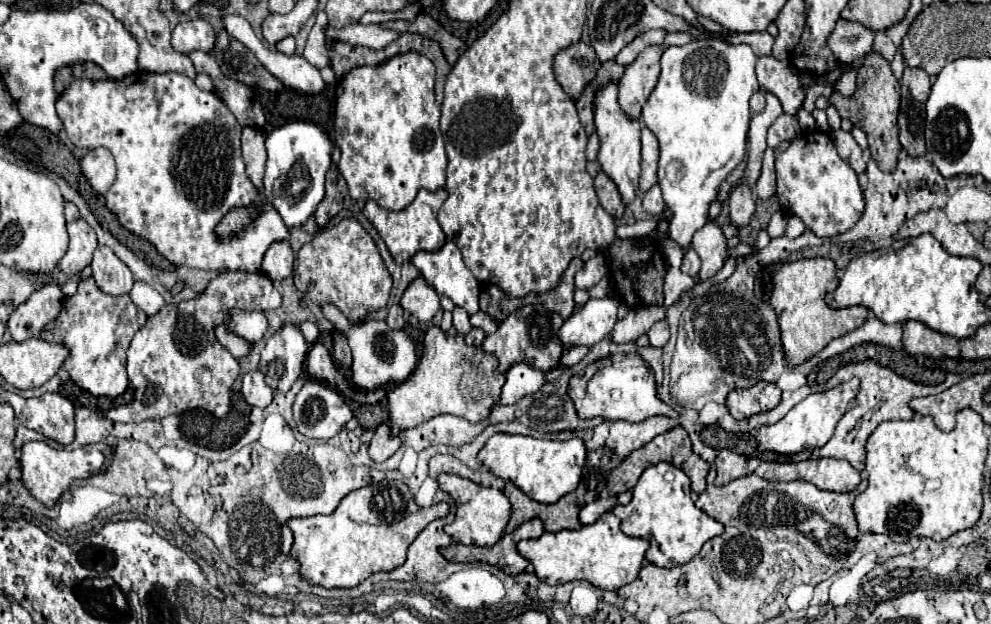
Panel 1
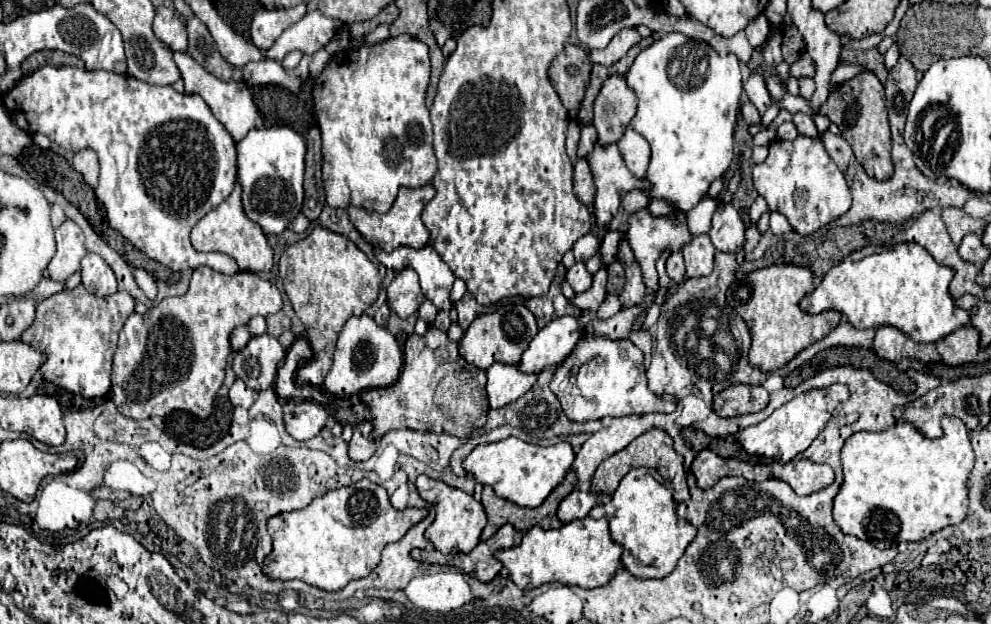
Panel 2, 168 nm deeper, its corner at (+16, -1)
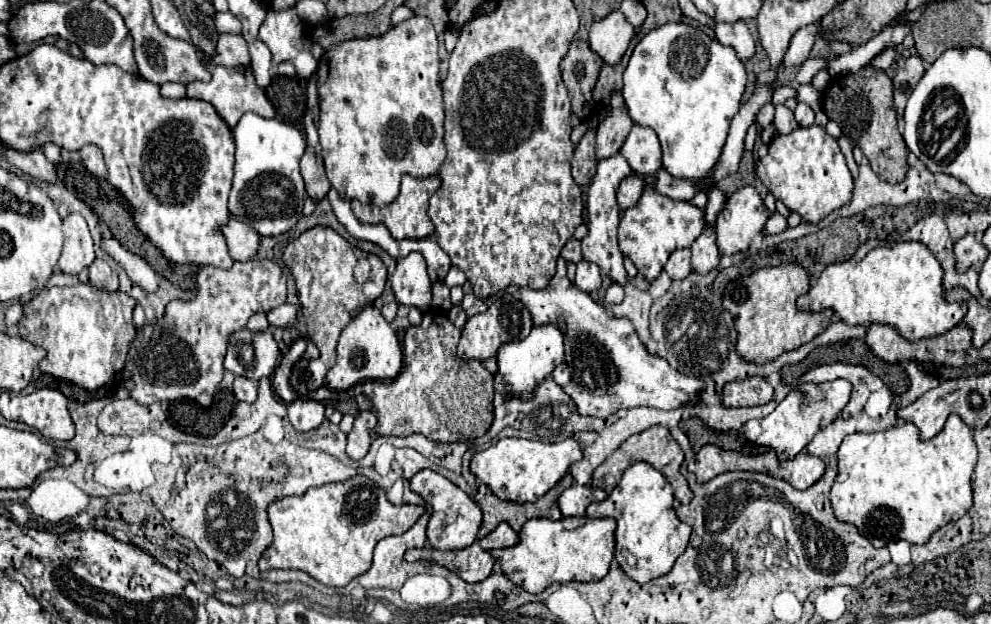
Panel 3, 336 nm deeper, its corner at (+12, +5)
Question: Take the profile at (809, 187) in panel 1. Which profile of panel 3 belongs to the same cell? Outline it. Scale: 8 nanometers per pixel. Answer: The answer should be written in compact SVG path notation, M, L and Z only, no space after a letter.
M816 124L796 128L790 134L778 134L770 142L768 154L758 160L756 174L762 184L788 206L788 210L798 212L808 224L820 222L832 210L846 206L852 198L852 174L844 162L838 142Z

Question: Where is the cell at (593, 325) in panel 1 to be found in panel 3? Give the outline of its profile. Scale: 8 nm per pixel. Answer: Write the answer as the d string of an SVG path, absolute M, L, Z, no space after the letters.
M544 324L532 328L532 332L520 342L508 342L498 350L498 374L494 376L496 394L510 394L520 398L530 398L532 390L548 376L552 370L564 362L564 334L554 324Z

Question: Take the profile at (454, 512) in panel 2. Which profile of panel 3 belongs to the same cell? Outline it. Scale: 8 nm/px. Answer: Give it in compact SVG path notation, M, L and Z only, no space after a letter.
M420 470L412 480L410 480L410 490L420 494L430 506L432 506L432 516L428 522L428 542L432 548L438 550L458 550L466 548L476 540L476 534L482 524L482 512L480 506L456 484L452 484L446 476L434 472L434 470Z

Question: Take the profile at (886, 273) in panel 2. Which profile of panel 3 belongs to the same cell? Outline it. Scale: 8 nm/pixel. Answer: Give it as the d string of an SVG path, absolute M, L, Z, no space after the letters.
M898 242L890 246L876 246L860 260L850 258L846 262L826 266L816 286L812 286L808 294L798 298L798 308L806 312L820 312L824 308L832 308L846 324L852 324L852 326L858 326L858 324L870 326L874 322L890 324L906 340L940 336L952 330L956 324L960 324L968 310L966 304L948 304L944 300L942 278L944 278L944 270L940 268L940 262L932 256L932 252L922 242Z

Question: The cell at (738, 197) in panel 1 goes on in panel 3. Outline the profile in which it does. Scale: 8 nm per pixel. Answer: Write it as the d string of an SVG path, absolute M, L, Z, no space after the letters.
M752 186L734 192L716 218L716 244L722 254L736 254L748 250L752 238L762 232L770 212L760 194Z

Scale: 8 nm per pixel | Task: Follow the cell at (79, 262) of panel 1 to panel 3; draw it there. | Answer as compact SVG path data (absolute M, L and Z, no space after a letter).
M68 214L64 218L64 236L66 240L62 256L58 260L58 268L64 274L78 274L82 268L88 268L96 258L86 220L80 214Z

